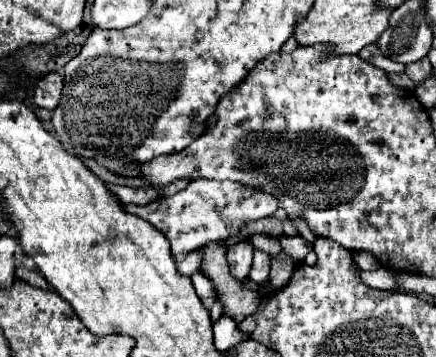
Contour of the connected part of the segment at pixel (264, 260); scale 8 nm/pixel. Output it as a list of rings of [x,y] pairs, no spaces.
[[[256,250],[254,252],[254,264],[252,264],[248,278],[252,282],[264,282],[264,280],[268,280],[268,274],[270,274],[270,256],[262,250]]]

